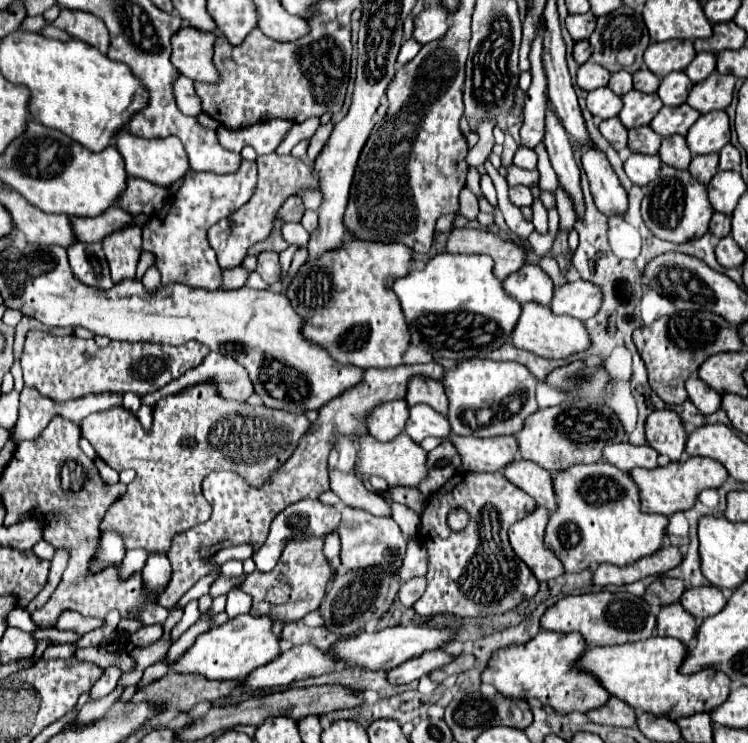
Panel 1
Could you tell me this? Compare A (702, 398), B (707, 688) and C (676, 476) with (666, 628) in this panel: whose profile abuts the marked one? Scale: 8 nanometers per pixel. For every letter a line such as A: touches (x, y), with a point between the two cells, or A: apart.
A: apart
B: touches (673, 637)
C: apart

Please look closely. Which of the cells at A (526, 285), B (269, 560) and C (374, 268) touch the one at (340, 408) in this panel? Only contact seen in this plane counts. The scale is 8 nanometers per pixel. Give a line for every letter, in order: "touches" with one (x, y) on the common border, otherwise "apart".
A: apart
B: touches (278, 513)
C: touches (383, 368)

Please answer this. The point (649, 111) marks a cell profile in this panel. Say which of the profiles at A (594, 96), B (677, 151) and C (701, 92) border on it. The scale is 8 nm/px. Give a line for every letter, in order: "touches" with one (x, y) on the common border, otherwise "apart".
A: touches (621, 107)
B: apart
C: apart

